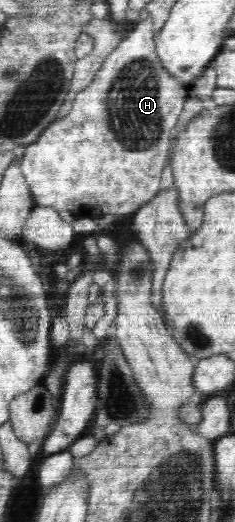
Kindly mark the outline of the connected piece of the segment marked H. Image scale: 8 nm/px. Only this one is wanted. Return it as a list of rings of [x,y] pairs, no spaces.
[[[151,16],[133,24],[119,46],[103,61],[91,84],[76,94],[72,111],[53,121],[34,143],[26,146],[20,168],[35,205],[50,206],[69,219],[87,216],[98,220],[111,214],[123,220],[132,217],[161,190],[159,182],[167,161],[171,130],[183,110],[189,87],[167,74],[159,63],[153,38]]]

